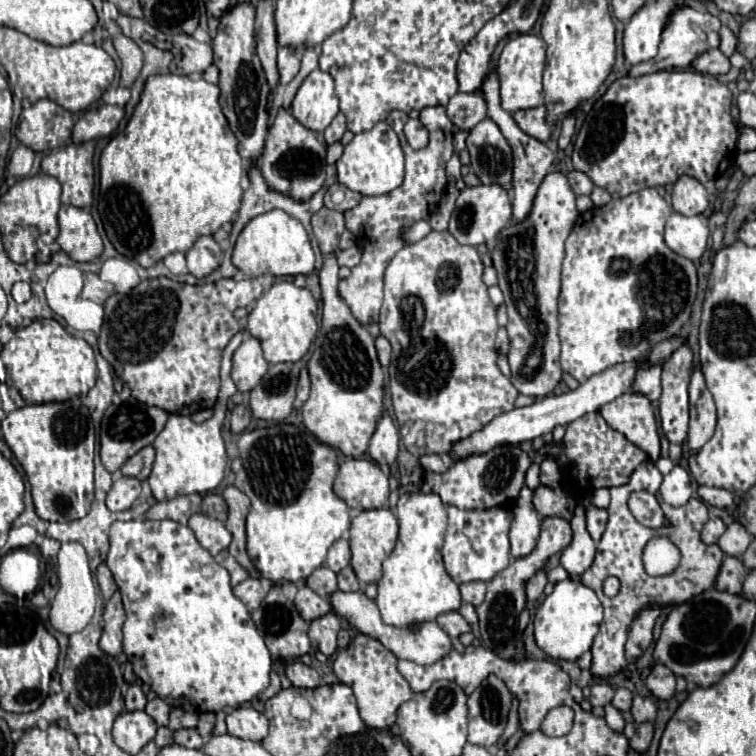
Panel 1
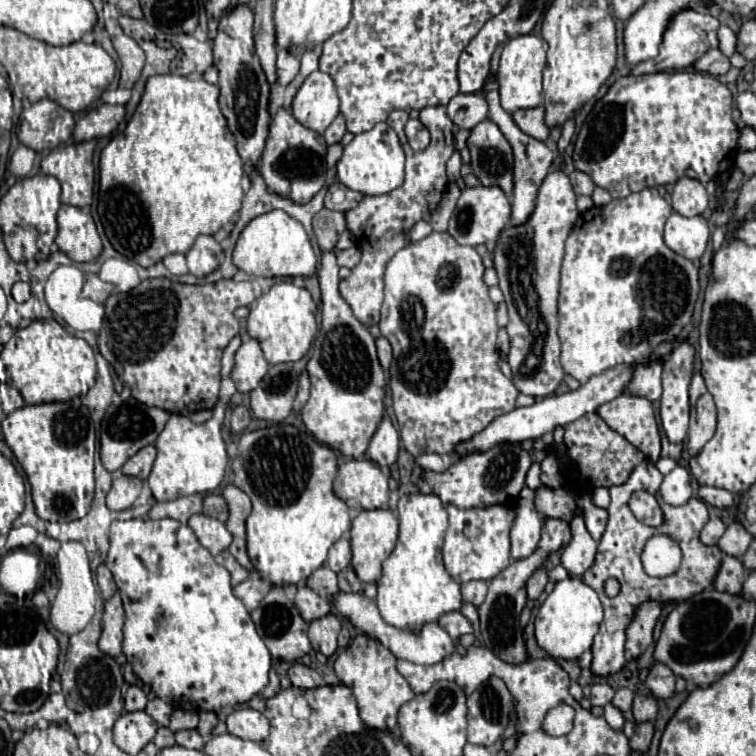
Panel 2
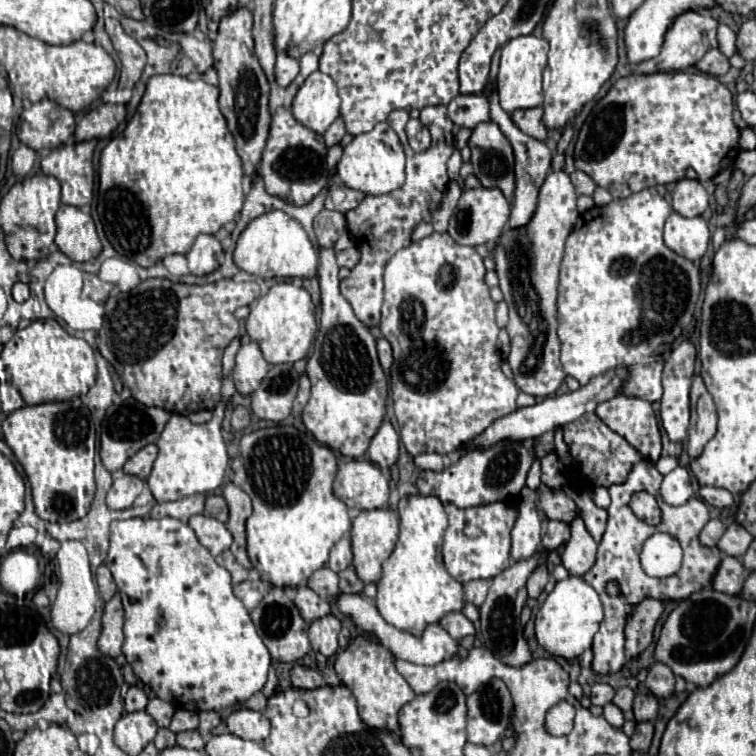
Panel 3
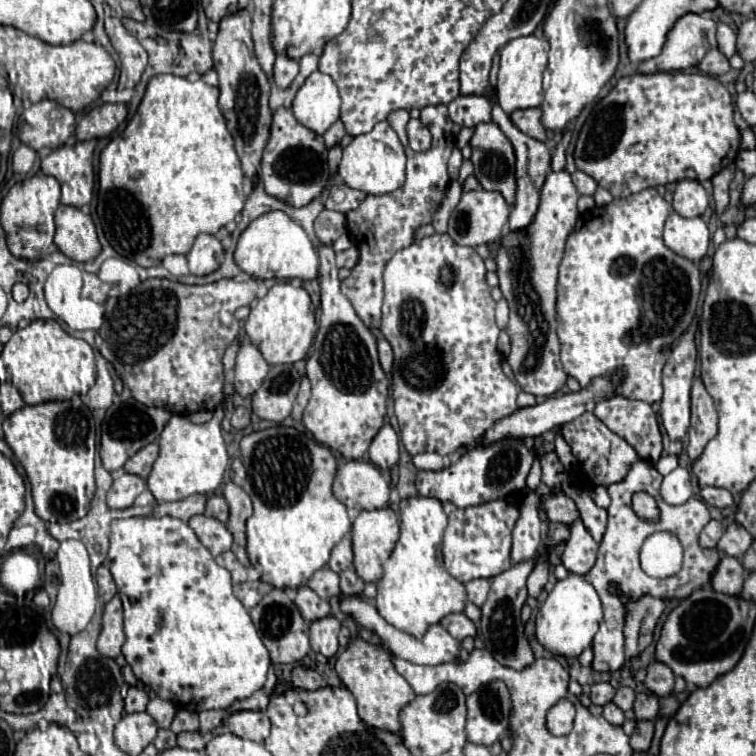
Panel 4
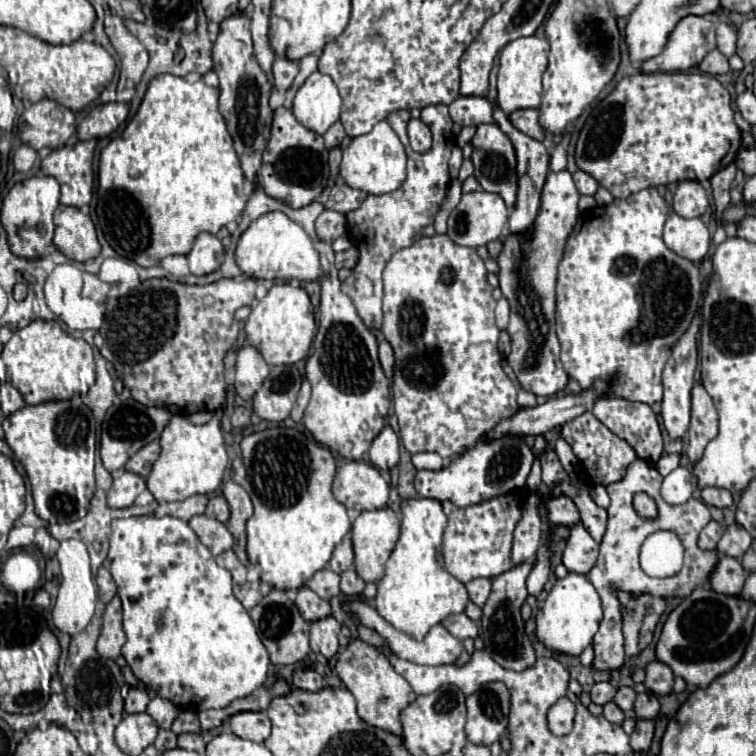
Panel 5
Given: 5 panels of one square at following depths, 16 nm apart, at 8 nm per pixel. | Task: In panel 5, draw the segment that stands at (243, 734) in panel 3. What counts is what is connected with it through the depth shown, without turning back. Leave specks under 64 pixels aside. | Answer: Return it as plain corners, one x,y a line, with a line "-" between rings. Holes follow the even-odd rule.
240,712
234,714
228,722
234,734
252,742
264,742
270,736
272,728
266,712

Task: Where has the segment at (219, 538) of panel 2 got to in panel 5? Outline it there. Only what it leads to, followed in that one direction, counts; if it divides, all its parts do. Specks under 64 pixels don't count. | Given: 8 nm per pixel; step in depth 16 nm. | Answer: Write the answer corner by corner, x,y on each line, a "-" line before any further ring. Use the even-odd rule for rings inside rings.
202,514
202,516
192,516
188,520
188,524
196,532
200,542
204,546
208,546
212,556
218,556
234,546
234,538
232,538
230,530
226,528
226,524
222,524
218,520
212,520

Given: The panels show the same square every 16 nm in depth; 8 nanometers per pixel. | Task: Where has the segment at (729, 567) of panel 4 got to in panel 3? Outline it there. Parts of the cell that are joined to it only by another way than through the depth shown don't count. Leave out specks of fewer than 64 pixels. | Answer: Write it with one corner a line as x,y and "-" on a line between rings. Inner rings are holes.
722,556
720,566
712,578
712,588
724,594
740,594
744,578
746,578
746,570
740,564
740,560
732,556

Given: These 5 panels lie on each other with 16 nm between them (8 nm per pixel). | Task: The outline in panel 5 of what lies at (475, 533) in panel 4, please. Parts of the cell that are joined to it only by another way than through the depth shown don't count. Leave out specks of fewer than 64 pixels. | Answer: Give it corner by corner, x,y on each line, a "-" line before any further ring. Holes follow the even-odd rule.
522,488
522,496
520,492
510,492
504,496
496,496
492,500
484,500
474,506
468,506
464,510
456,508
448,500
444,502
444,514
448,516
450,524
444,532
442,554
444,554
446,570
454,578
468,584
474,578
480,578
480,576
494,578
494,576
500,576
500,572
506,572
508,568
512,568
510,550
514,540
514,528
522,518
524,496
526,496
526,490

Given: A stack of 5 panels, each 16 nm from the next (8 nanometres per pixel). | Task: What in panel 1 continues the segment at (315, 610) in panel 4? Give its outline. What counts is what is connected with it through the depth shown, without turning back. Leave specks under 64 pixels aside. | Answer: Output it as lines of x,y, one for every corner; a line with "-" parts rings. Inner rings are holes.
300,586
298,588
298,594
294,598
294,604
300,612
300,616
306,620
306,622
312,622
324,614
328,614
332,610
330,602
320,598
314,590
310,590
308,586

